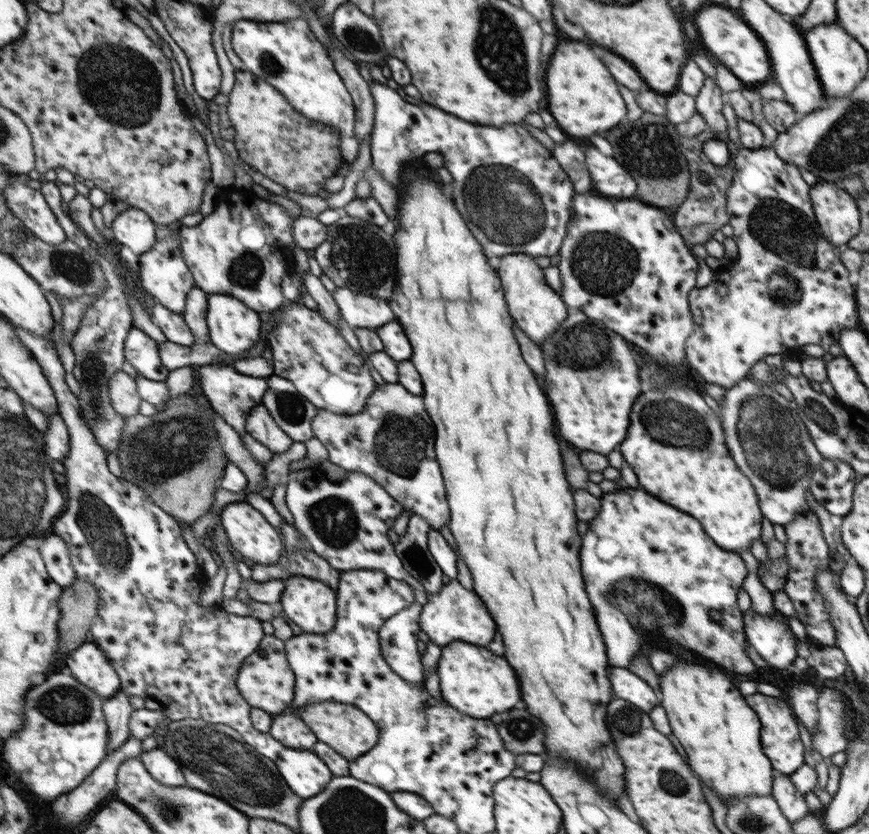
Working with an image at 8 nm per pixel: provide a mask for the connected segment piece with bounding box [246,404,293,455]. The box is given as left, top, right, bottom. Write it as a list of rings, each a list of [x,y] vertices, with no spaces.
[[[257,404],[246,414],[246,430],[276,455],[282,455],[293,445],[293,440],[276,424],[262,404]]]

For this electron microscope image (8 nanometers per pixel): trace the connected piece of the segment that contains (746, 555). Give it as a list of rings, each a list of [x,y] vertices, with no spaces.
[[[746,549],[737,552],[747,566],[748,575],[744,579],[743,588],[748,592],[751,598],[751,608],[757,613],[767,615],[770,614],[774,608],[773,594],[762,584],[758,578],[759,563],[757,558]]]

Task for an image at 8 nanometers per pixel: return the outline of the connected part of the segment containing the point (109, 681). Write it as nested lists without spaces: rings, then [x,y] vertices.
[[[92,640],[70,652],[66,662],[72,677],[104,700],[110,699],[121,689],[121,678],[118,677],[117,670],[109,663],[100,645]]]

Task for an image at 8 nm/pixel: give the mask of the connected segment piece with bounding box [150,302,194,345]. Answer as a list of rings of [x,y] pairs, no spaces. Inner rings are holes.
[[[155,302],[152,306],[151,321],[162,330],[166,340],[174,344],[194,345],[194,333],[190,330],[185,317],[165,305]]]

